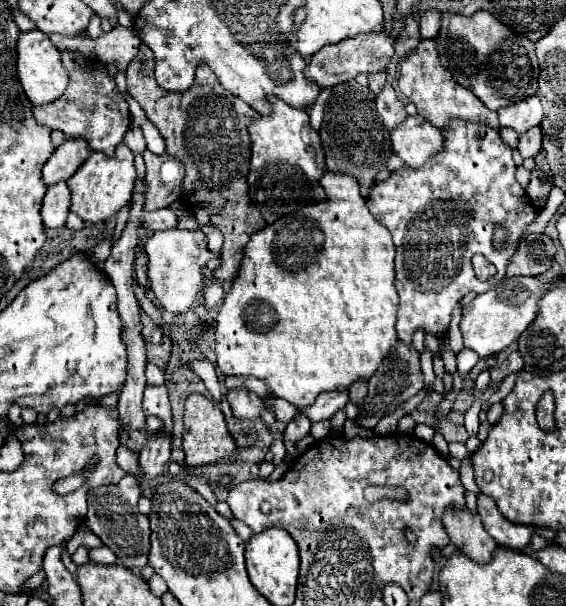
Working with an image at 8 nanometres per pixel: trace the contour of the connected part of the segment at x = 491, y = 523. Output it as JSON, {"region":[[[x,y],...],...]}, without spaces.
{"region":[[[480,493],[478,495],[478,513],[482,517],[482,523],[486,527],[486,531],[490,533],[490,537],[508,549],[514,551],[528,551],[534,529],[526,527],[526,525],[516,525],[510,523],[496,507],[496,503],[492,501],[492,497]]]}

